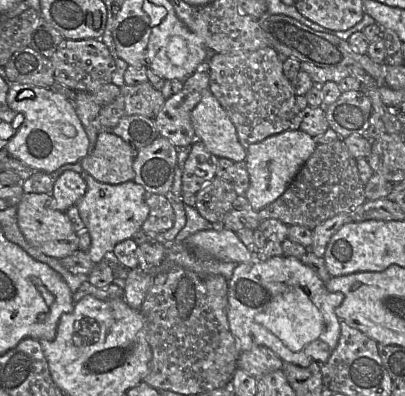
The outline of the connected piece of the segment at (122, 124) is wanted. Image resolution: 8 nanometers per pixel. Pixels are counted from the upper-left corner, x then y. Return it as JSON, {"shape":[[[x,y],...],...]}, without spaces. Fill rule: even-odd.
{"shape":[[[142,115],[123,117],[111,132],[121,137],[134,151],[151,144],[160,136],[154,118]]]}

